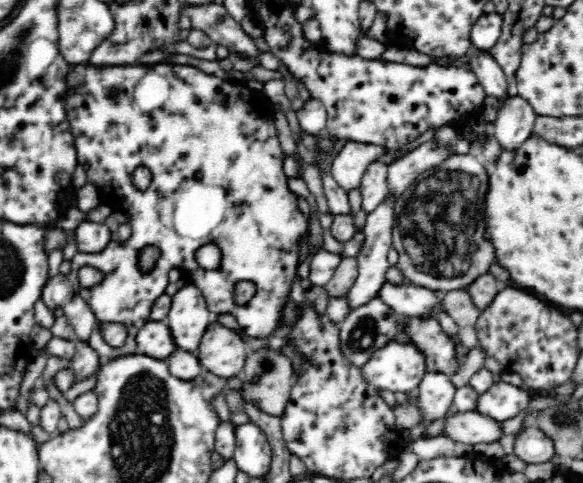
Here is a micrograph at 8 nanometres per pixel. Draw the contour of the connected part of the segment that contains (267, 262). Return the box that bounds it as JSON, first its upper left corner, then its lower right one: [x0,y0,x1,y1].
[64,62,308,360]

